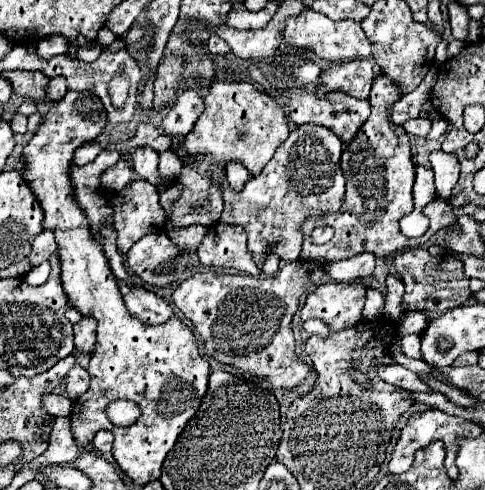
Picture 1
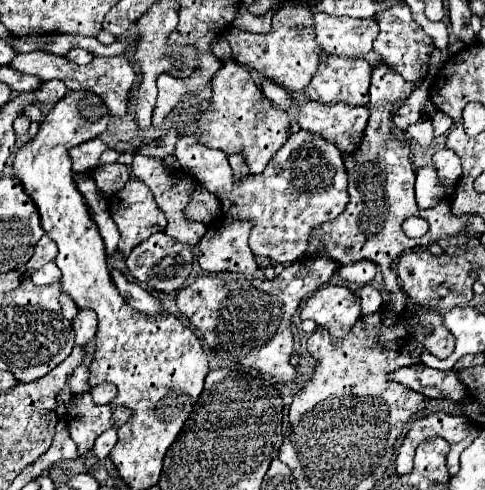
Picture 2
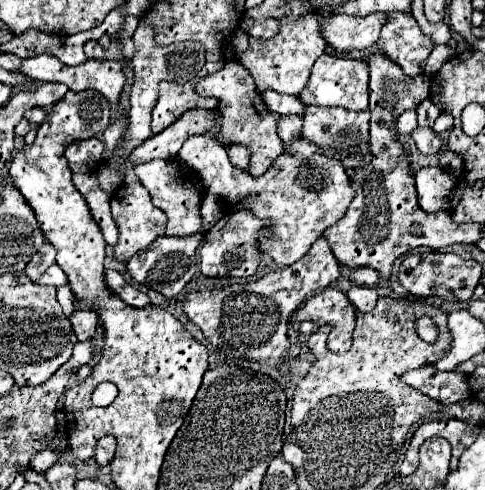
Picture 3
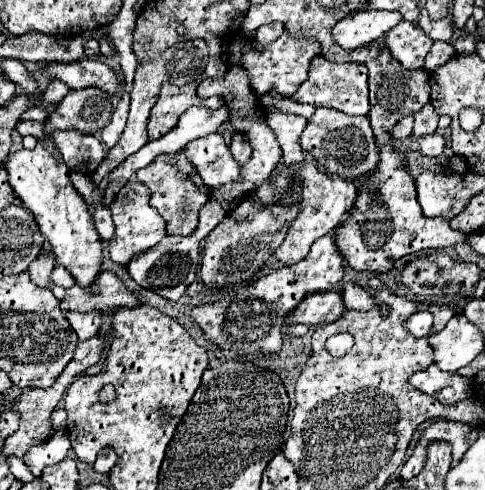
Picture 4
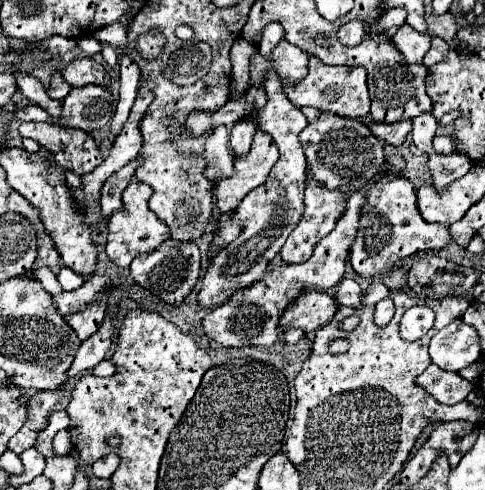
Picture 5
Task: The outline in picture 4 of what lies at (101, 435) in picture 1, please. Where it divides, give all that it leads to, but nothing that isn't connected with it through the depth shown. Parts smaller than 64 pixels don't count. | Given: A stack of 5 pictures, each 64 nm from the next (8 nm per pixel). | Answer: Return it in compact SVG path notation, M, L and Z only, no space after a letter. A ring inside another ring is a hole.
M104 448L104 450L98 454L96 462L94 462L94 470L100 472L100 474L106 474L106 472L112 470L112 466L116 464L116 460L118 460L116 452L112 452L112 448Z

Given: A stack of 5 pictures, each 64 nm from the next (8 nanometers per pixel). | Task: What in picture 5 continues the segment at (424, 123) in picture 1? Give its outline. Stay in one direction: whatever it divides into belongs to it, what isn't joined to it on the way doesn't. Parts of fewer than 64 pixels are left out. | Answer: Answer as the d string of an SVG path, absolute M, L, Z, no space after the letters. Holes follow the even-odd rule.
M434 136L432 140L432 148L436 154L454 154L454 140L450 136Z

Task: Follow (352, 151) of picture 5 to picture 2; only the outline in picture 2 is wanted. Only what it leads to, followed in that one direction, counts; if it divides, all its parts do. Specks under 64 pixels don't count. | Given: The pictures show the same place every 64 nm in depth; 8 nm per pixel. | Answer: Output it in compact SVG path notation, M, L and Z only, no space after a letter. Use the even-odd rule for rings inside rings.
M300 102L296 110L298 126L310 132L320 132L328 140L336 142L342 154L350 154L360 144L370 110L368 106L352 106L346 102L322 104L322 102Z

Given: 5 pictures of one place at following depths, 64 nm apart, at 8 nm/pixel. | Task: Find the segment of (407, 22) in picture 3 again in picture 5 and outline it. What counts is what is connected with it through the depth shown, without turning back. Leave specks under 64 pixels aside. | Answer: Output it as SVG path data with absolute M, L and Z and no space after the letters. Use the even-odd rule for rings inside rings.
M404 24L392 34L392 44L402 54L406 64L422 64L424 54L430 50L430 36Z

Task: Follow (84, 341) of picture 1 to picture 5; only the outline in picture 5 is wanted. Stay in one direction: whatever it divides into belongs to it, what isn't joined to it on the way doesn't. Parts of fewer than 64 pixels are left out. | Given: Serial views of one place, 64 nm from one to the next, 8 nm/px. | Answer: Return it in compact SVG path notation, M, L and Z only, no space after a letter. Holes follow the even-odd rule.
M92 304L92 308L88 308L84 312L66 314L64 318L74 328L78 338L86 340L86 338L90 338L102 326L104 316L106 316L106 304Z

